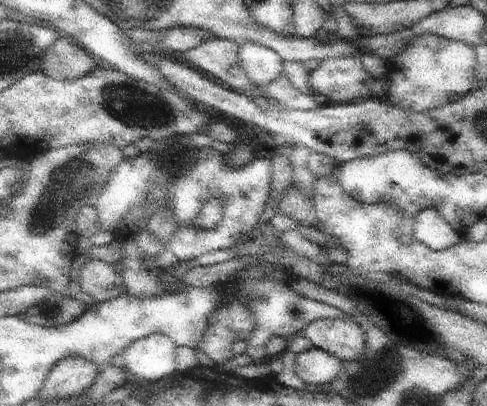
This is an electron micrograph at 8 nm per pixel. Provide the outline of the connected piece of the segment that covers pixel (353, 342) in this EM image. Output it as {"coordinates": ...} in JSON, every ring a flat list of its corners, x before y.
{"coordinates":[[322,318,303,329,315,348,327,351,343,362,349,362,364,353,366,334,356,321]]}

